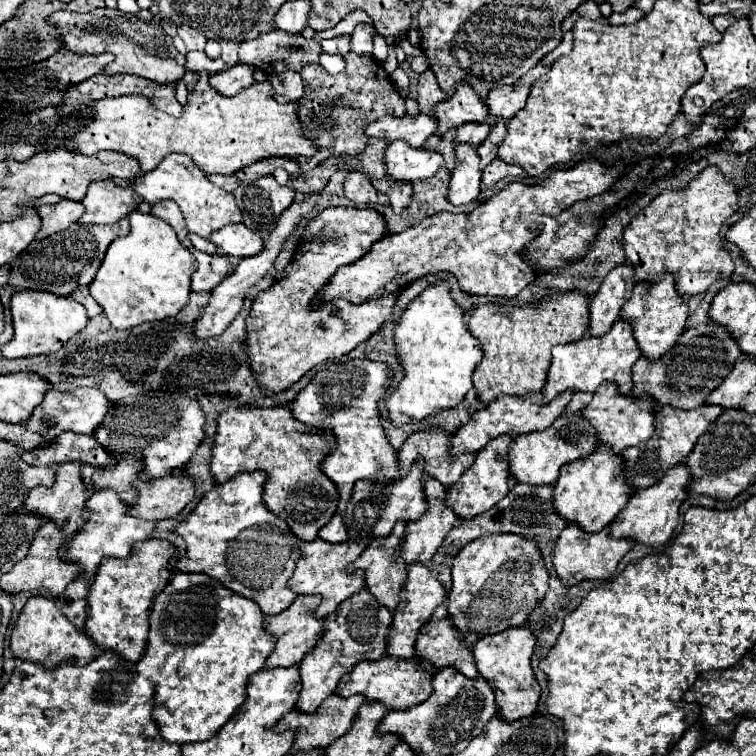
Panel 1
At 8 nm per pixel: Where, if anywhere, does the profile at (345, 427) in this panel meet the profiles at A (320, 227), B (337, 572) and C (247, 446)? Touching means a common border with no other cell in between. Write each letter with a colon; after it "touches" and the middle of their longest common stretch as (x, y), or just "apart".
A: touches (323, 366)
B: touches (332, 541)
C: touches (322, 461)

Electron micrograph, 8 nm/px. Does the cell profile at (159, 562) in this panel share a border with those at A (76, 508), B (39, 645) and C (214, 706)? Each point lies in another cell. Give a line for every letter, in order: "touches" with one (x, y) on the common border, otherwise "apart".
A: apart
B: touches (92, 639)
C: touches (149, 618)

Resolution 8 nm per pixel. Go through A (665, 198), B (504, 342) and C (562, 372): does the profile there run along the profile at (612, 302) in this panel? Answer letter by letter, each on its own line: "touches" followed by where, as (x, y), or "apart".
A: touches (634, 268)
B: touches (589, 314)
C: touches (606, 331)

